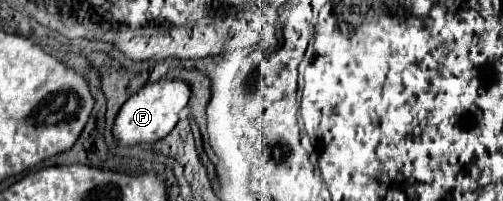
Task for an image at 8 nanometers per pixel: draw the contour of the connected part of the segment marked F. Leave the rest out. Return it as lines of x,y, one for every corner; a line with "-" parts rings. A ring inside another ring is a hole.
159,79
141,87
127,103
119,109
115,119
113,133
121,145
137,145
137,143
155,143
171,133
171,129
179,121
179,111
189,103
191,89
181,79

